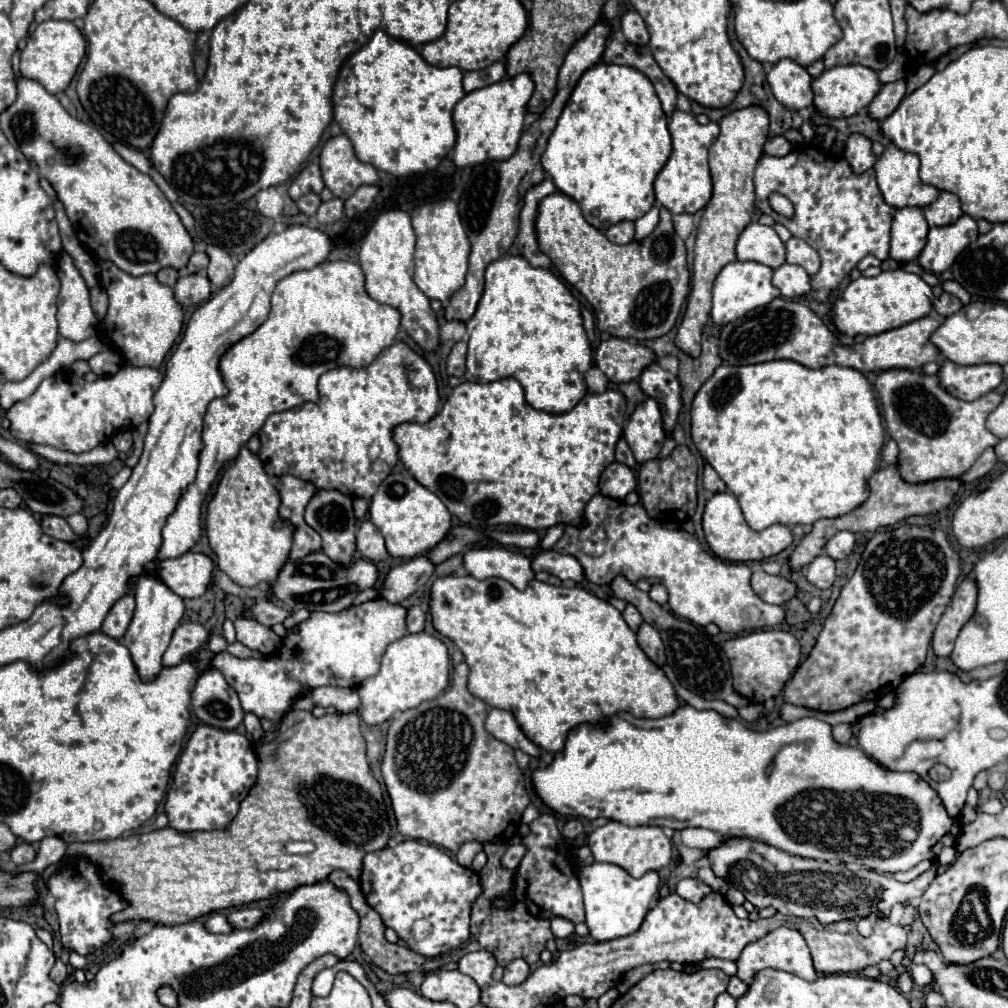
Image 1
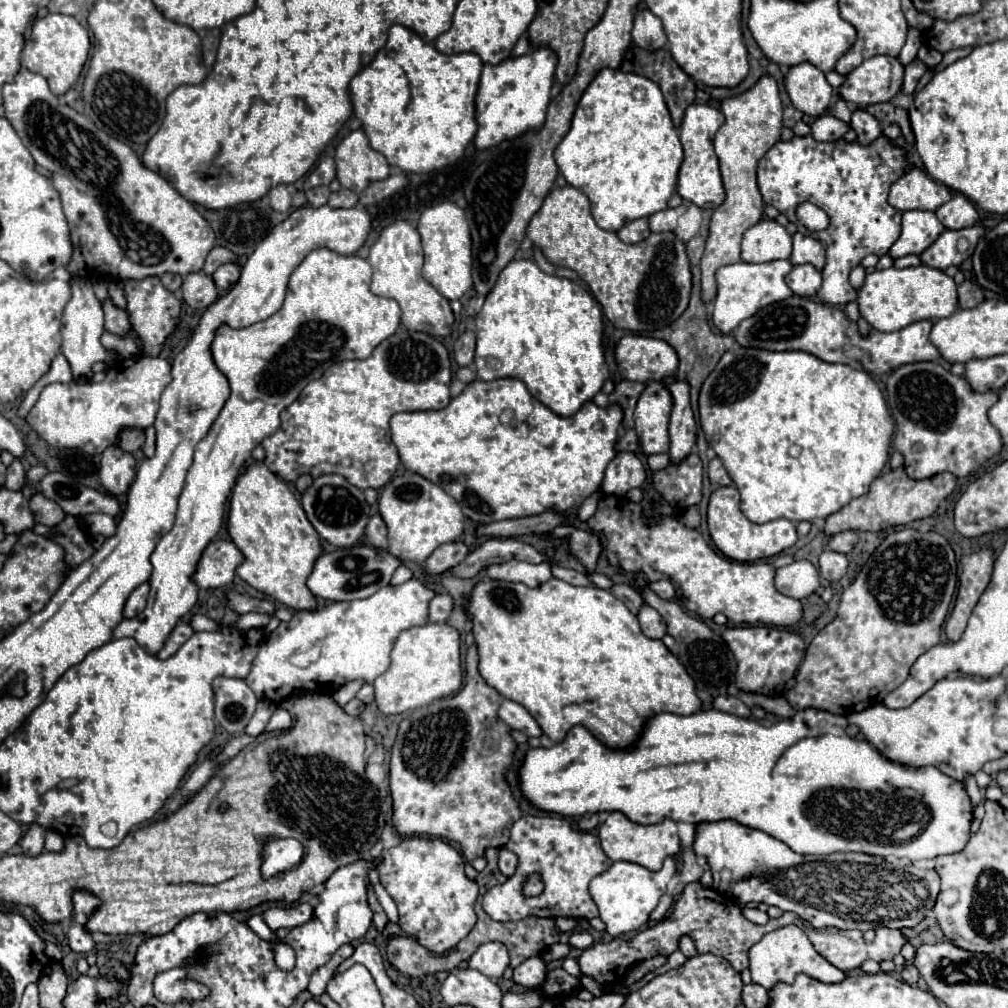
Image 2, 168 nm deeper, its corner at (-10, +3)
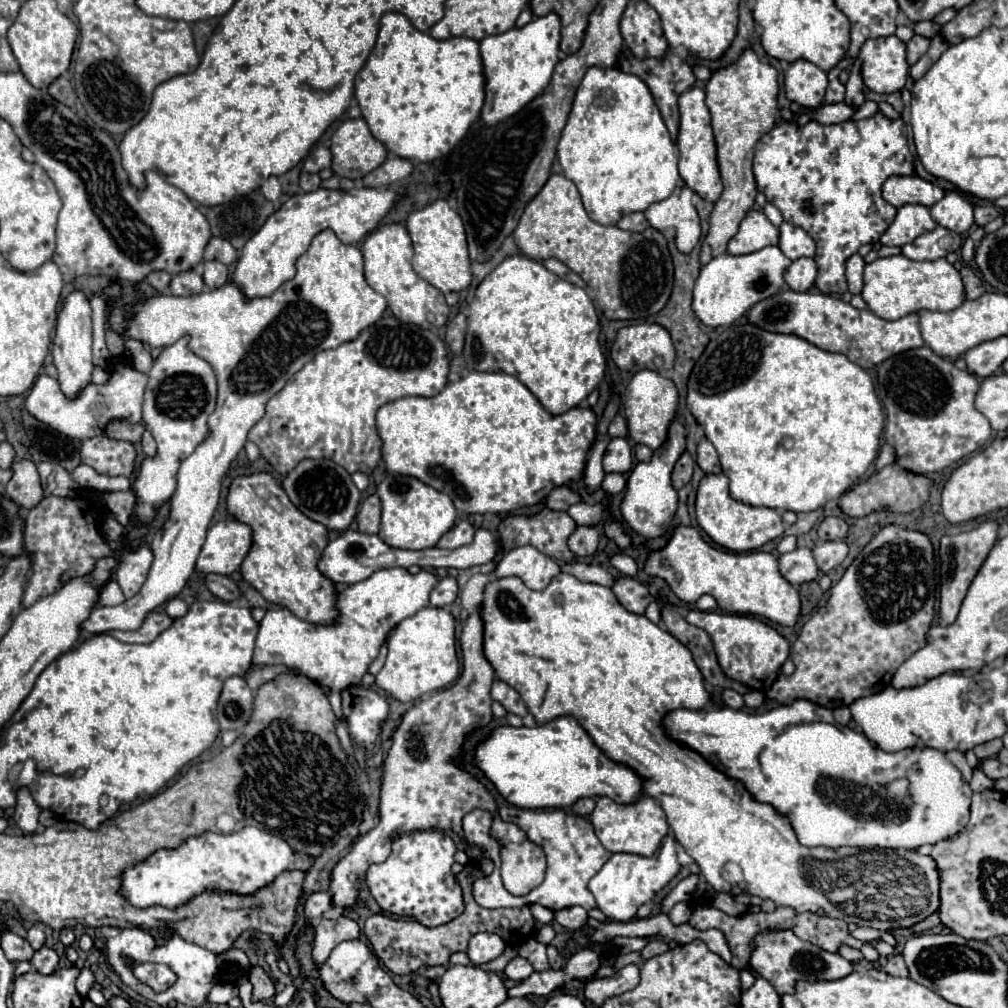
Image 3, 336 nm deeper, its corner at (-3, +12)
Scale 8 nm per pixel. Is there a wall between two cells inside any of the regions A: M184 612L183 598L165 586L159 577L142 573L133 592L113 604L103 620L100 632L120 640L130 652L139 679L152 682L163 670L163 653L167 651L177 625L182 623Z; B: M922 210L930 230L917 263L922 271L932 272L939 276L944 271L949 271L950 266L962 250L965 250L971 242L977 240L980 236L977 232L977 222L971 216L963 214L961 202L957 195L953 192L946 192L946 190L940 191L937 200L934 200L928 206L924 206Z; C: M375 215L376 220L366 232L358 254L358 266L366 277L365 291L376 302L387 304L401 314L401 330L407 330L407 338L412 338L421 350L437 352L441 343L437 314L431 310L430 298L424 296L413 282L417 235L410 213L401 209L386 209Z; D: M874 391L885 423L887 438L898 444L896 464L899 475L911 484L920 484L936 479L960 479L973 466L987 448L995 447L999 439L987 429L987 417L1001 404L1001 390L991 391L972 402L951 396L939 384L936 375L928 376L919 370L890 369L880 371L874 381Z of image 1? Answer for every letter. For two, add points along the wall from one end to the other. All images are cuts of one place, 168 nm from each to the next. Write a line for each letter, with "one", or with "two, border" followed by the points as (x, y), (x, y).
A: two, border (133, 592), (135, 607), (130, 622), (120, 639)
B: two, border (963, 214), (946, 225), (930, 227)
C: one
D: one

